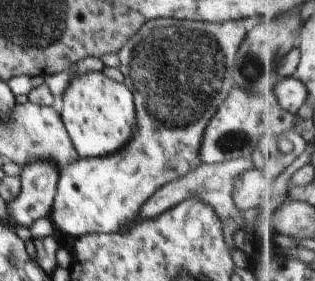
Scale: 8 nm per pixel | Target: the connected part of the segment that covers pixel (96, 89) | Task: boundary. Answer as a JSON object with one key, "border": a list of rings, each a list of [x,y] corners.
{"border":[[[101,71],[71,77],[63,91],[59,113],[73,148],[80,157],[100,157],[118,151],[134,135],[136,127],[132,92],[123,83],[107,78]]]}

